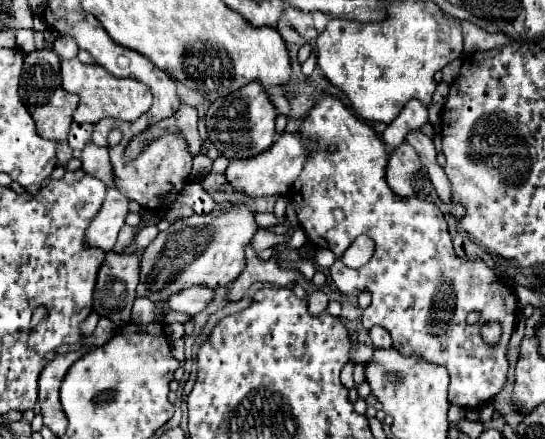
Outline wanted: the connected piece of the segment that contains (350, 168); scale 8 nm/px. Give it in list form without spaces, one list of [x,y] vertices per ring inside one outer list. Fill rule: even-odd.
[[[331,96],[319,98],[303,120],[299,132],[305,136],[305,140],[317,140],[321,148],[309,148],[309,164],[305,164],[301,176],[289,190],[289,196],[297,208],[297,220],[307,232],[309,242],[315,248],[329,248],[337,256],[335,264],[331,266],[331,280],[337,284],[337,288],[347,296],[359,296],[359,292],[365,288],[373,294],[369,308],[363,310],[363,326],[367,330],[371,326],[383,326],[393,338],[393,348],[403,356],[419,356],[425,362],[447,368],[451,378],[451,404],[461,408],[481,408],[491,402],[491,398],[495,398],[507,382],[507,346],[517,322],[515,290],[505,282],[497,282],[499,278],[495,270],[489,268],[483,260],[463,260],[455,254],[451,236],[447,232],[447,222],[435,202],[401,198],[391,192],[385,182],[389,154],[381,136],[377,136],[375,130],[365,122],[359,122],[359,118],[341,100]],[[329,146],[337,146],[337,150],[329,152]],[[359,234],[373,238],[375,254],[365,266],[353,270],[341,262],[341,256]],[[469,312],[479,312],[479,320],[475,324],[467,324]],[[489,320],[499,320],[503,326],[501,342],[495,348],[481,340],[481,326]]]

